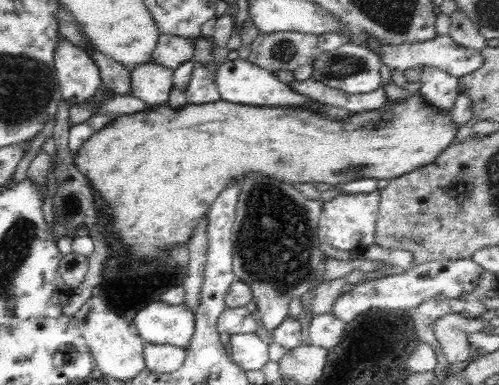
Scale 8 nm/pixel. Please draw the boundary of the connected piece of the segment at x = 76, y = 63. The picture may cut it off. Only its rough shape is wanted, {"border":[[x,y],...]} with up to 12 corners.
{"border":[[62,35],[53,65],[72,105],[100,90],[91,56]]}

